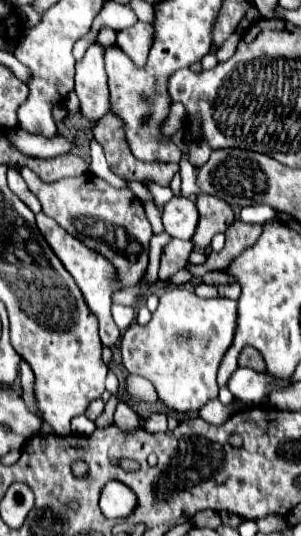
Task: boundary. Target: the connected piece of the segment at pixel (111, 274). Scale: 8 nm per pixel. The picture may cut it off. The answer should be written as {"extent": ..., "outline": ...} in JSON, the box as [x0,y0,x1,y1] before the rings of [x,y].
{"extent":[37,213,121,347],"outline":[[[37,213],[37,229],[41,231],[41,235],[45,237],[45,241],[49,243],[49,247],[53,249],[53,253],[59,257],[59,261],[63,263],[63,267],[71,273],[71,277],[75,279],[77,287],[81,289],[85,303],[89,307],[89,311],[97,317],[99,321],[99,337],[101,343],[107,347],[113,347],[119,337],[121,331],[117,329],[113,317],[111,317],[111,296],[115,293],[115,285],[117,285],[117,275],[115,275],[115,267],[111,267],[109,259],[105,259],[103,255],[99,255],[97,251],[91,251],[87,245],[83,245],[79,239],[71,237],[67,231],[63,231],[63,227],[59,227],[51,217],[47,217],[45,213]]]}

